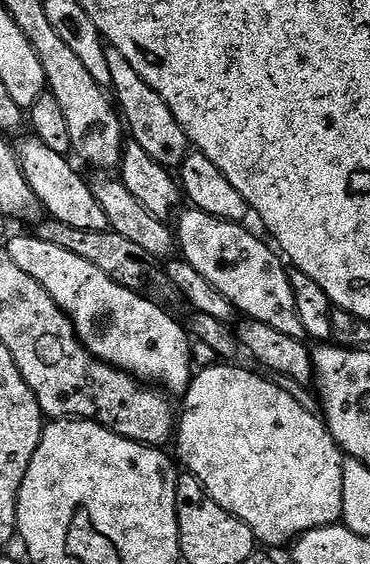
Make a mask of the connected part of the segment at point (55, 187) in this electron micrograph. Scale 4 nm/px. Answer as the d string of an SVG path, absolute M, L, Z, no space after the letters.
M27 136L23 143L18 143L17 153L21 168L29 180L29 188L33 188L44 211L54 221L69 228L77 228L81 232L101 232L108 229L105 211L101 204L97 204L97 196L93 196L90 181L86 177L83 179L67 163L68 159L64 155L45 148L45 144L41 144L41 140L34 136Z

